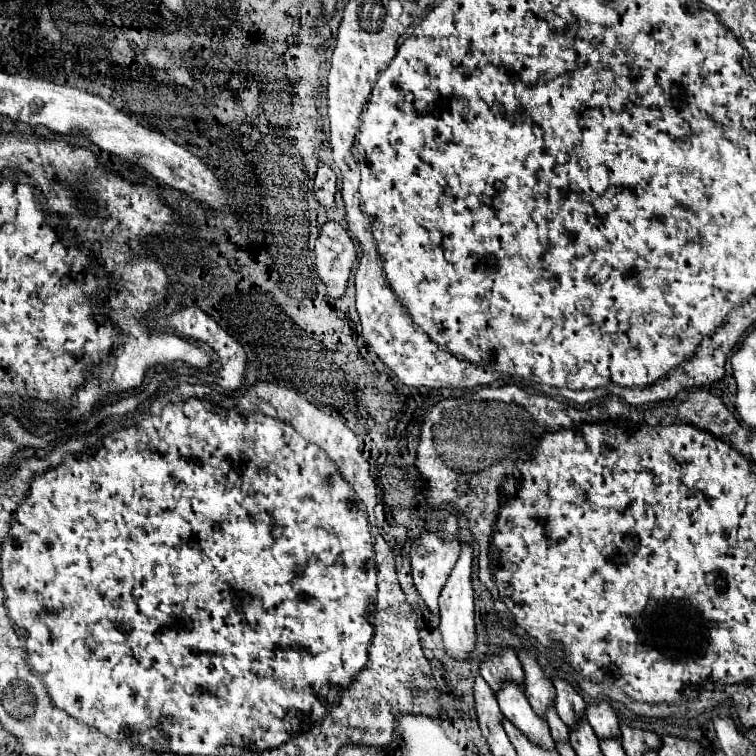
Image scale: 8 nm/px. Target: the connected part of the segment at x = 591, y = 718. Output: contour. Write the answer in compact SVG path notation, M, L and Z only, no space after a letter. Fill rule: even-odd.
M601 701L601 703L587 705L585 719L591 723L591 727L599 739L619 737L619 719L617 719L617 715L609 703Z

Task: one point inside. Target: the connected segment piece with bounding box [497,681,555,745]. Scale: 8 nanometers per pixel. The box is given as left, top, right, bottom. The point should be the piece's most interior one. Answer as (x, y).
(514, 705)

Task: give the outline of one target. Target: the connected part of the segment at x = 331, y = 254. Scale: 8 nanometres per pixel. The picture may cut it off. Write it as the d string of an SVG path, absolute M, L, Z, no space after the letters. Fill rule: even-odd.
M327 221L315 241L315 257L317 273L327 285L327 293L335 299L341 297L357 259L357 249L349 231L337 221Z

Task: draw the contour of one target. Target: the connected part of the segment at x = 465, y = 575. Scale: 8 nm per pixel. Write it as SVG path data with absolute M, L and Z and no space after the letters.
M469 543L461 545L459 559L451 569L451 575L439 595L439 629L443 633L445 651L451 657L469 657L475 647L475 621L473 621L473 587L471 587L471 567L473 567L473 547Z

